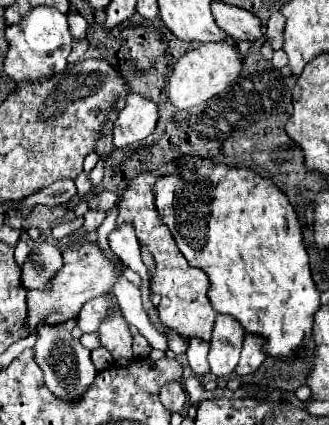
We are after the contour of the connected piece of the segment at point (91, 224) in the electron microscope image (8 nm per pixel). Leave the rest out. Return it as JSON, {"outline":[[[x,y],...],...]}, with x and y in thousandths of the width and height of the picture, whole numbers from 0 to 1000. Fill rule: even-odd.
{"outline":[[[271,494],[271,499],[258,504],[258,522],[252,522],[252,532],[246,532],[252,555],[277,555],[277,551],[313,527],[319,508],[325,508],[325,504],[307,499],[307,494]]]}

